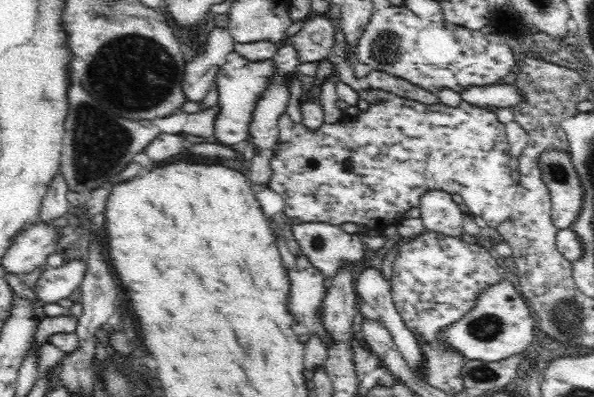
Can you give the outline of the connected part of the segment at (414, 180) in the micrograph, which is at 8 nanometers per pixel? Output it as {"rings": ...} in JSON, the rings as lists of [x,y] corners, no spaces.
{"rings":[[[462,95],[456,96],[456,100],[452,100],[452,104],[448,104],[448,100],[441,99],[440,104],[422,104],[404,98],[392,98],[392,100],[384,100],[376,106],[370,106],[370,110],[366,114],[360,114],[358,118],[352,118],[346,122],[336,124],[326,122],[317,131],[310,131],[304,123],[300,123],[294,126],[294,130],[296,130],[294,138],[280,144],[278,156],[274,156],[270,160],[272,176],[270,182],[267,183],[268,188],[280,194],[284,199],[286,204],[284,211],[289,219],[300,218],[303,223],[328,223],[336,226],[346,224],[346,222],[354,222],[354,224],[367,226],[379,232],[393,223],[397,224],[410,208],[419,208],[422,196],[430,189],[443,190],[450,195],[460,195],[469,208],[468,214],[474,217],[480,216],[487,226],[492,226],[492,228],[498,228],[502,220],[508,220],[512,216],[512,208],[516,206],[519,182],[512,178],[512,168],[508,165],[508,160],[512,158],[512,155],[510,154],[505,125],[498,121],[496,112],[472,106],[466,100],[462,100]]]}

